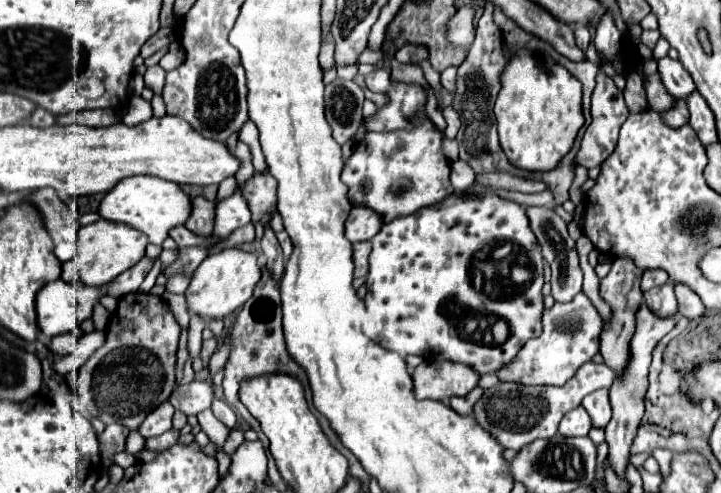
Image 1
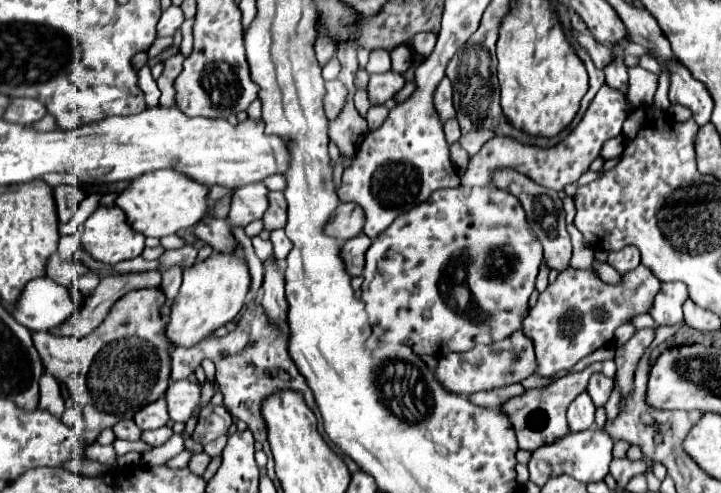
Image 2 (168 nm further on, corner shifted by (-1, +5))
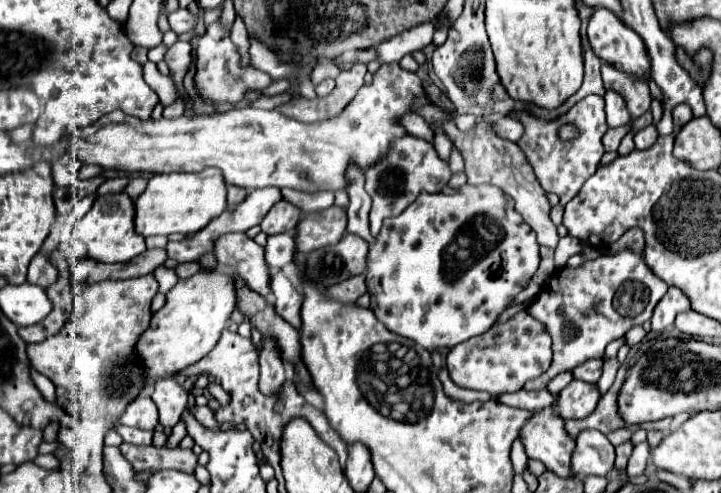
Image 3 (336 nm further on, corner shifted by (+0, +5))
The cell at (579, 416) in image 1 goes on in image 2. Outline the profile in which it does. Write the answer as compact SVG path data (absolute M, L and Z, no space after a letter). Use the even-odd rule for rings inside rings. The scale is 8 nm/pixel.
M584 391L580 393L568 407L568 425L572 431L584 431L594 425L594 403L590 395Z

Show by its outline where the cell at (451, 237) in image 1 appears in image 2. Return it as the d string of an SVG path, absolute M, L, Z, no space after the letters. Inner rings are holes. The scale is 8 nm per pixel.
M494 185L488 187L456 187L456 189L438 189L432 193L432 197L416 207L412 207L408 213L402 213L396 217L396 221L376 237L366 253L366 267L364 267L364 283L362 283L362 299L366 303L366 311L370 315L370 325L376 337L392 341L392 343L404 343L414 347L416 353L420 355L448 355L448 353L464 353L472 349L472 345L480 341L500 341L508 337L508 333L514 333L516 329L522 327L524 317L528 315L528 297L534 291L534 281L538 275L538 267L542 263L542 249L540 241L530 233L528 221L524 215L524 209L516 197L512 197L508 191L496 189Z

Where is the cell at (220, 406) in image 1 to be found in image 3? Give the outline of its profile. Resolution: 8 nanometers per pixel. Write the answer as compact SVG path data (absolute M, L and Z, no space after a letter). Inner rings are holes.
M195 406L191 408L191 413L201 425L207 425L207 429L219 429L219 423L215 421L215 413L206 406Z

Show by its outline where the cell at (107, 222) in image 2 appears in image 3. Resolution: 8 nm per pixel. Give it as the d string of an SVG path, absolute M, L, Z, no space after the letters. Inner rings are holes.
M125 193L97 197L91 211L79 223L79 239L87 247L89 257L101 263L125 263L143 253L145 239L133 229L133 199Z

